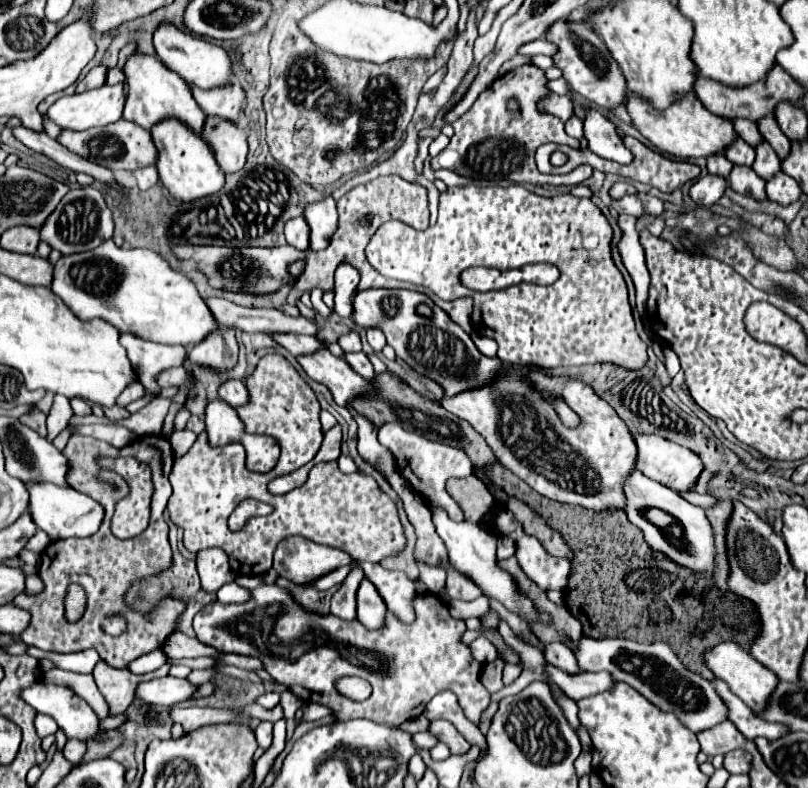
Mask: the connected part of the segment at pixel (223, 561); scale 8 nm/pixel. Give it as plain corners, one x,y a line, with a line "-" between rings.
210,548
199,552
199,577
201,589
215,593
225,583
233,581
233,573
229,569
227,554
219,548

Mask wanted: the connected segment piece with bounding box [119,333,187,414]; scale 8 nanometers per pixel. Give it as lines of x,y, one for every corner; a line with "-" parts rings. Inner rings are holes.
121,333
119,343
127,349
127,357
133,365
133,369
139,373
139,381
147,389
147,395
128,404
126,410
133,414
149,403
161,387
155,383
155,375
159,371
165,371
167,367
177,367
183,365
187,357
187,349
183,345
165,345
165,343
155,343
141,339
133,333

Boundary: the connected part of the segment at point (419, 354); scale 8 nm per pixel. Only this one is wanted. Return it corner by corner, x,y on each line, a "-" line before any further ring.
365,289
355,295
353,321
359,327
379,327
387,343
407,365
443,385
445,395
457,395
465,387
489,383
501,369
501,361
479,353
471,337
427,295
407,289

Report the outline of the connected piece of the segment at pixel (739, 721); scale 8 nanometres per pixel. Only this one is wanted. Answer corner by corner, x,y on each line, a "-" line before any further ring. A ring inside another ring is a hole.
713,679
713,685
715,685
717,695
723,699
725,707
727,707
727,719
733,721
735,727
747,739
755,739
755,737
779,739
779,737
783,737
783,733
787,733
787,727
779,727
779,723
763,723
763,719
755,717
753,711
737,695
733,695
721,679

